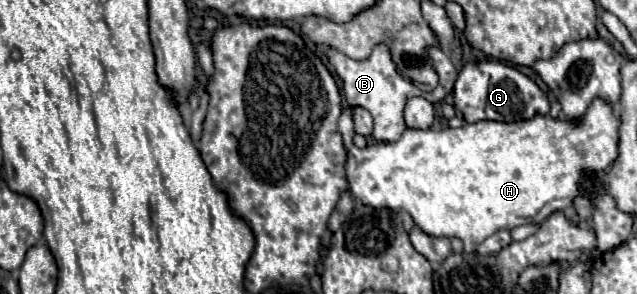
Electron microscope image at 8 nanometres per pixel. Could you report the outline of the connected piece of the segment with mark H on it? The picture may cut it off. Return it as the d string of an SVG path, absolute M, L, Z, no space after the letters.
M600 98L590 104L586 116L578 122L534 116L534 120L522 120L514 124L482 120L444 130L406 128L398 142L380 142L366 148L356 148L352 142L355 135L354 124L348 110L342 112L338 128L348 152L346 176L348 190L354 200L360 200L362 204L372 208L388 208L394 212L404 210L414 218L416 226L422 232L436 238L460 238L464 242L466 254L472 254L472 246L482 244L498 230L510 230L526 224L528 220L538 224L542 216L550 216L550 212L556 210L566 210L578 194L576 180L580 180L582 172L606 170L618 156L618 116L614 112L614 106Z

